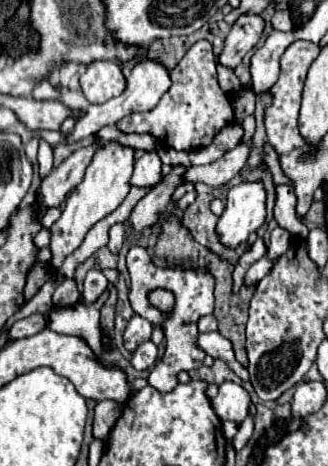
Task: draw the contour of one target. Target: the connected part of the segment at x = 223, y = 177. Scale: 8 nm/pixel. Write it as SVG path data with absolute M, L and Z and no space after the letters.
M240 142L236 148L228 150L222 158L218 158L212 164L206 166L192 166L190 170L186 170L186 174L182 176L184 184L192 182L204 182L208 186L222 186L226 182L230 182L248 162L252 148L248 142Z

